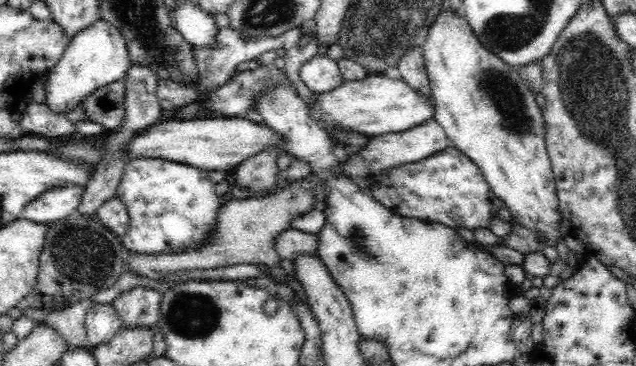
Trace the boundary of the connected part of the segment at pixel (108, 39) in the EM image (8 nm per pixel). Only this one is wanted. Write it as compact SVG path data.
M101 18L96 20L72 36L60 60L49 71L45 106L55 114L76 108L96 88L124 79L130 62L128 47L121 32Z

